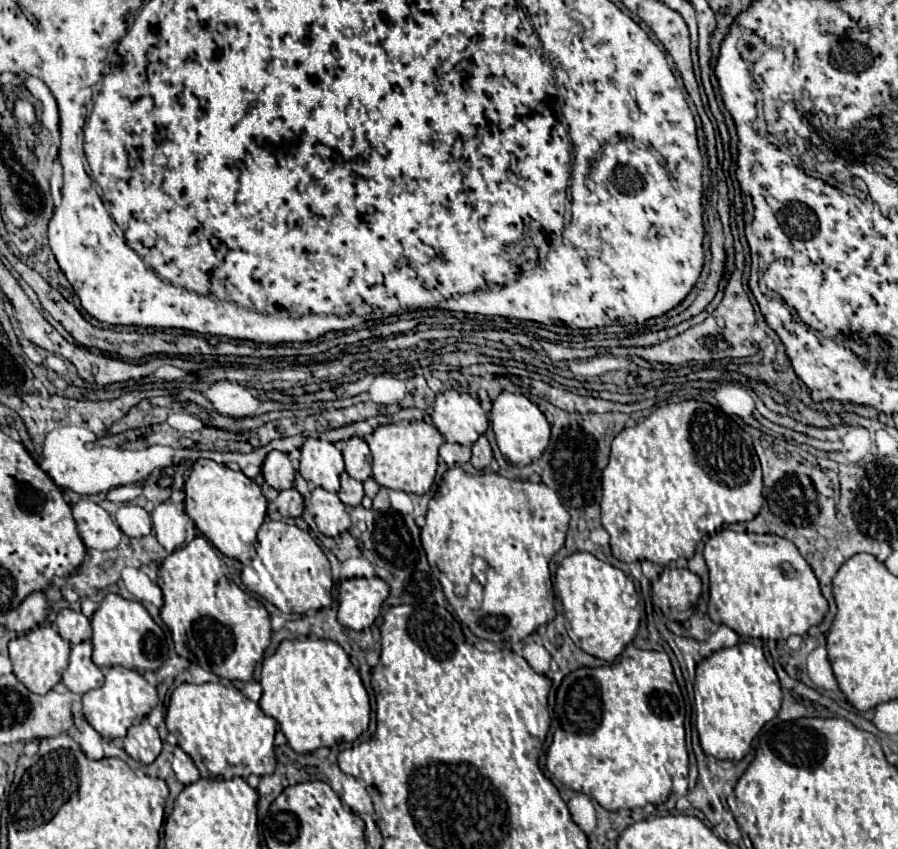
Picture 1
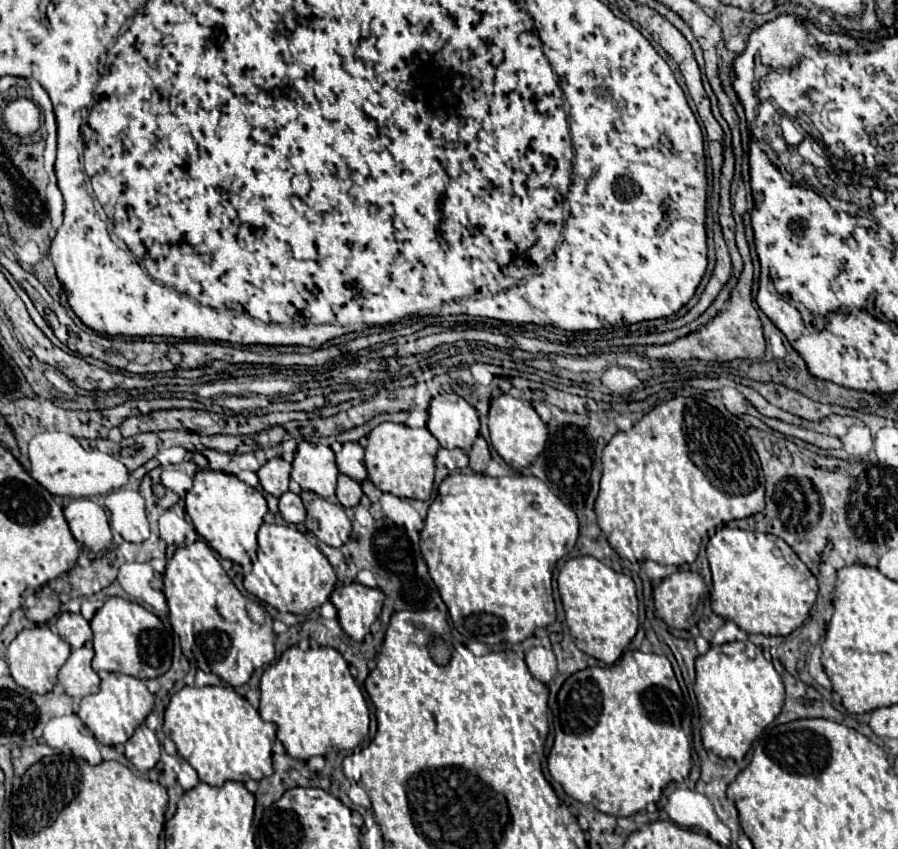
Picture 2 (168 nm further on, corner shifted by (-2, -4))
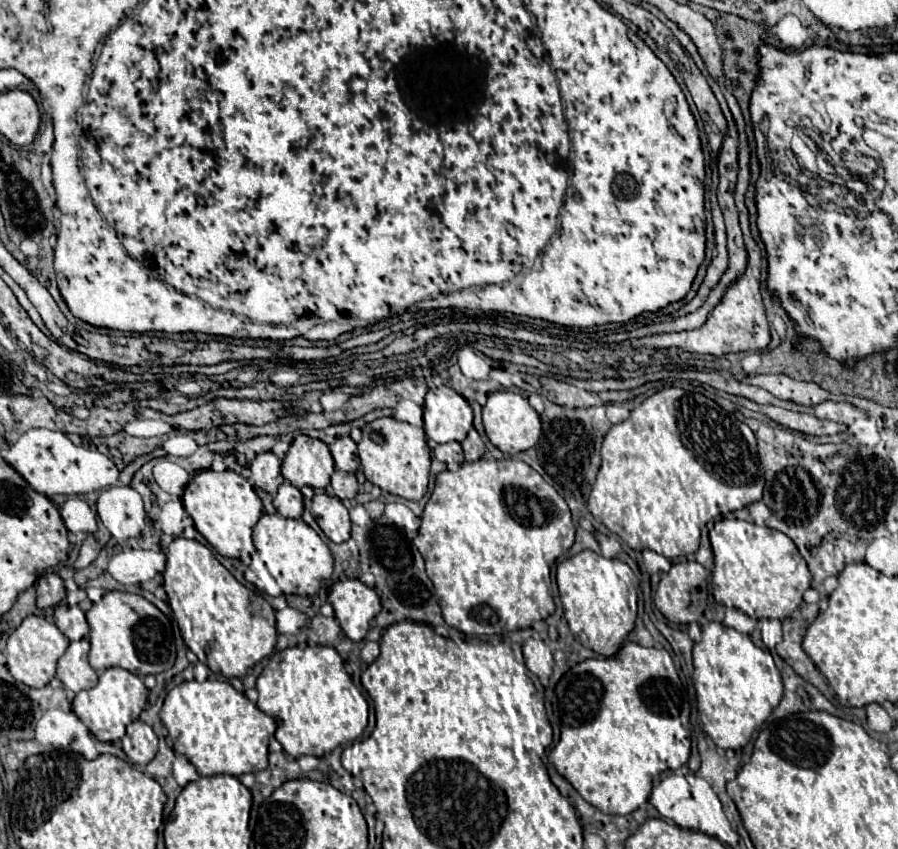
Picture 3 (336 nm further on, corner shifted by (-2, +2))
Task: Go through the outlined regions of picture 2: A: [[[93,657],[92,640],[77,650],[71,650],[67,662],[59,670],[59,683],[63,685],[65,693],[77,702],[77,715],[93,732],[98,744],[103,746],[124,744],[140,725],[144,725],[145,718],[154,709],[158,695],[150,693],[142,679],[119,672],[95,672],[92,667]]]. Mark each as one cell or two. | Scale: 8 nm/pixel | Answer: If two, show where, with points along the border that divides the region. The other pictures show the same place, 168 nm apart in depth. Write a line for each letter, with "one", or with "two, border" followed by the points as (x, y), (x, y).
A: two, border (101, 673), (98, 690), (76, 701)

